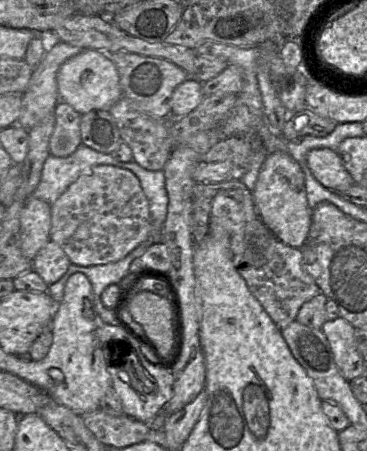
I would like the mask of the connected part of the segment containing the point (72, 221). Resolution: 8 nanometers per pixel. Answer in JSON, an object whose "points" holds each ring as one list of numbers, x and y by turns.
{"points":[[96,165,82,174,51,206,50,240,56,242,75,265,87,267,119,261,151,236,148,200,138,178,129,170]]}

